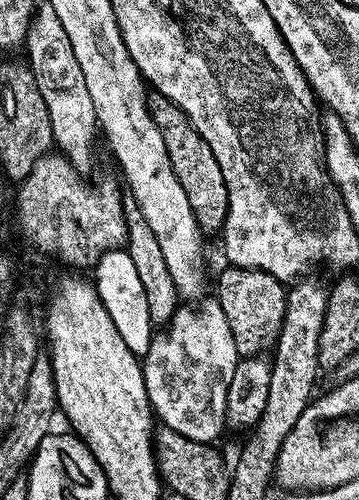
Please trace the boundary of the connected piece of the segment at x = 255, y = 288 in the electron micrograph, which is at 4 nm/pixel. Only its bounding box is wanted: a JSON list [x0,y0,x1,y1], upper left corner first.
[214,266,286,357]

